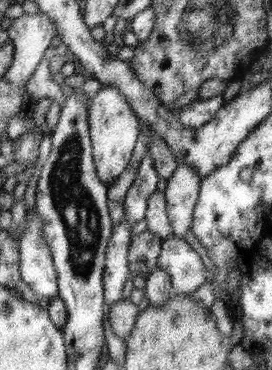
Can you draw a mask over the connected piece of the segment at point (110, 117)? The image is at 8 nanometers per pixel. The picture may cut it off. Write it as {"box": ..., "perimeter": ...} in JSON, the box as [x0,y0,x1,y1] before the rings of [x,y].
{"box":[89,85,142,186],"perimeter":[[[103,85],[94,97],[89,99],[92,107],[92,143],[96,143],[96,162],[100,180],[107,186],[118,182],[119,177],[127,170],[131,156],[138,145],[140,127],[142,123],[135,114],[134,108],[119,88]]]}

